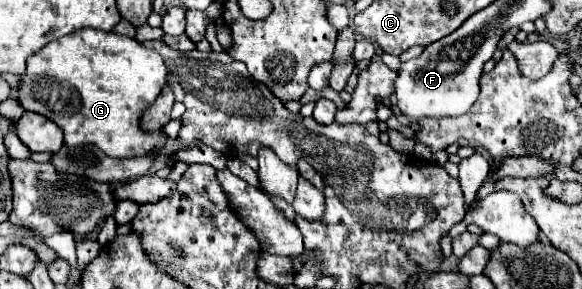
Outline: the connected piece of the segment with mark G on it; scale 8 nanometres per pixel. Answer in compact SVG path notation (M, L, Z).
M80 29L58 41L50 41L50 45L28 57L26 71L20 75L16 99L26 111L52 119L64 131L66 145L96 145L110 157L142 157L154 149L160 133L142 131L140 117L144 109L150 107L160 95L164 83L166 65L154 49L148 49L136 39L112 31L106 33L98 29Z

